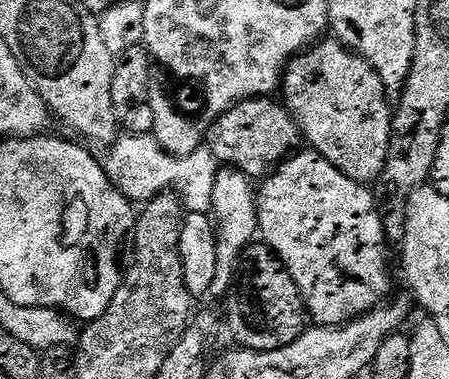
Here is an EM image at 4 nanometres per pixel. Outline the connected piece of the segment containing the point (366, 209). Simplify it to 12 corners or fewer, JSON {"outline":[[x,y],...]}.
{"outline":[[321,158],[258,185],[259,232],[319,326],[388,299],[377,196]]}

